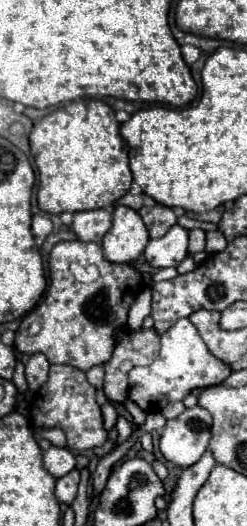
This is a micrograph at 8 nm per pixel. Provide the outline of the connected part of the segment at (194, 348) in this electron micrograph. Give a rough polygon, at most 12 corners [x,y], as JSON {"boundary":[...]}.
{"boundary":[[188,318],[132,368],[128,396],[146,414],[230,376]]}

